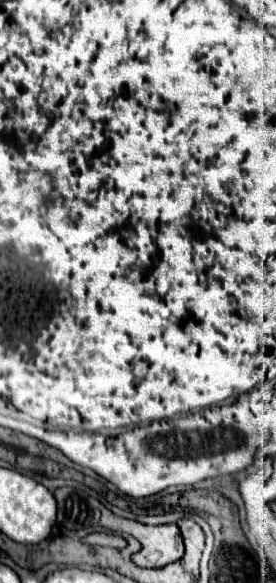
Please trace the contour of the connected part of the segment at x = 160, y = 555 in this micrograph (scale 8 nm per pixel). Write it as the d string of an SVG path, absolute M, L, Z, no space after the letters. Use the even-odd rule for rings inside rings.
M109 509L101 511L99 525L113 533L129 533L141 543L143 559L135 561L139 567L165 567L183 555L183 537L177 525L151 527L139 521L117 517ZM175 537L177 537L177 547L175 547Z

